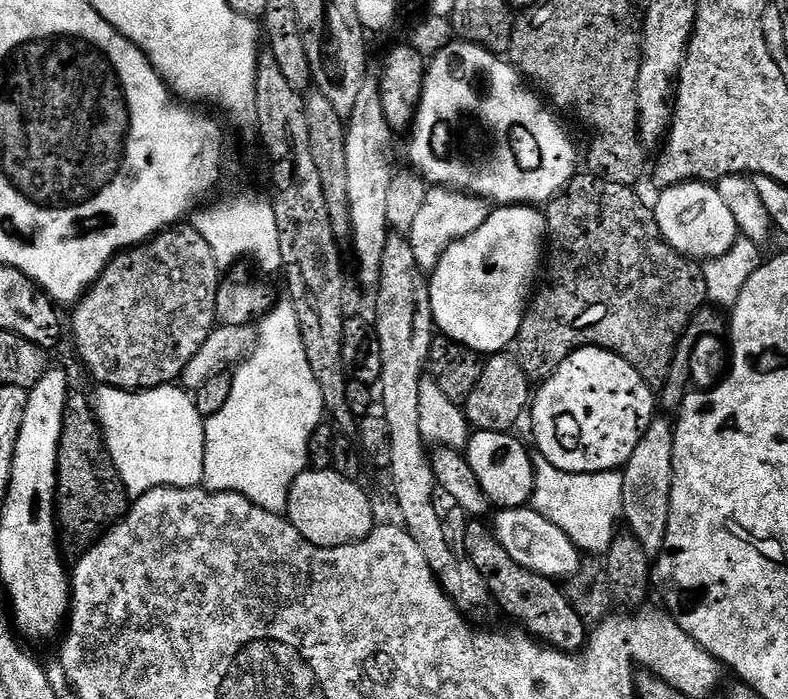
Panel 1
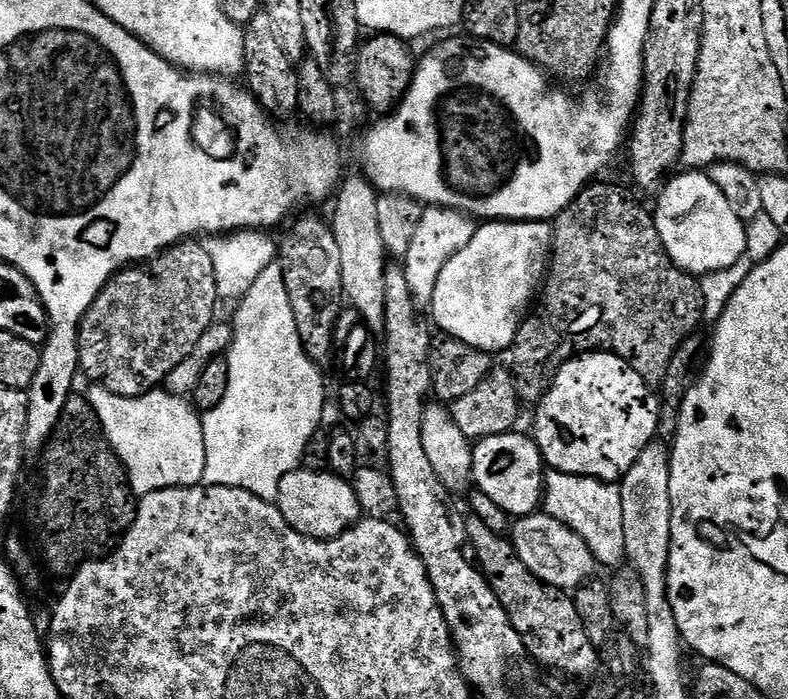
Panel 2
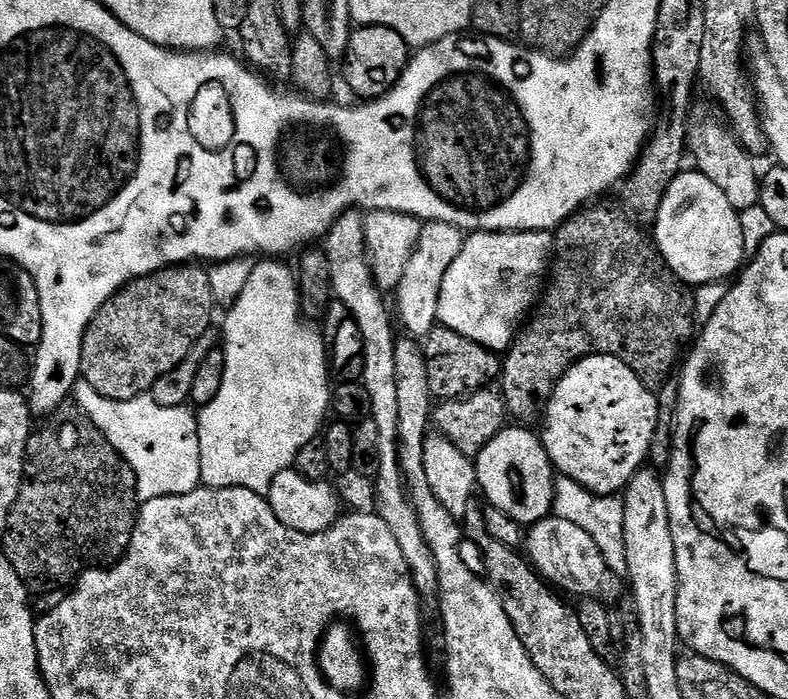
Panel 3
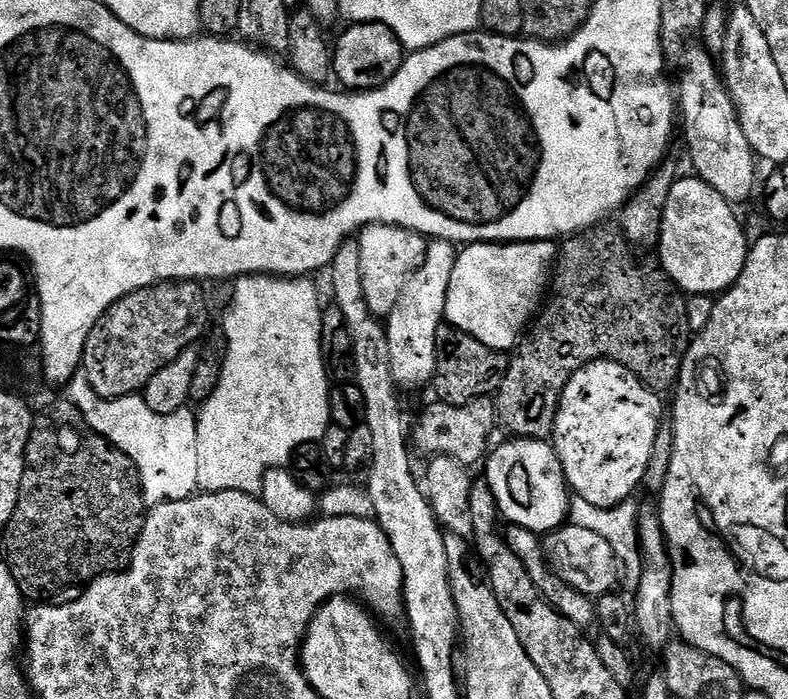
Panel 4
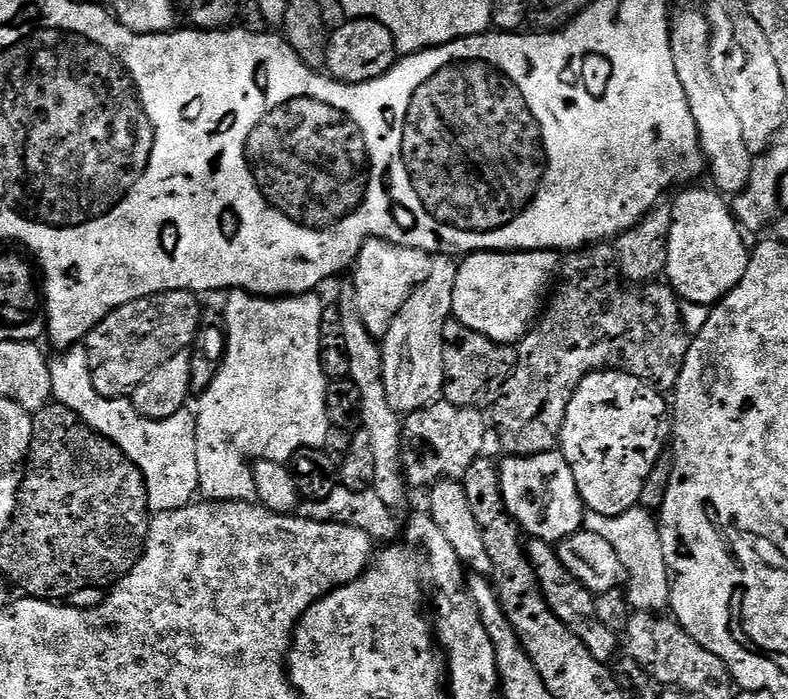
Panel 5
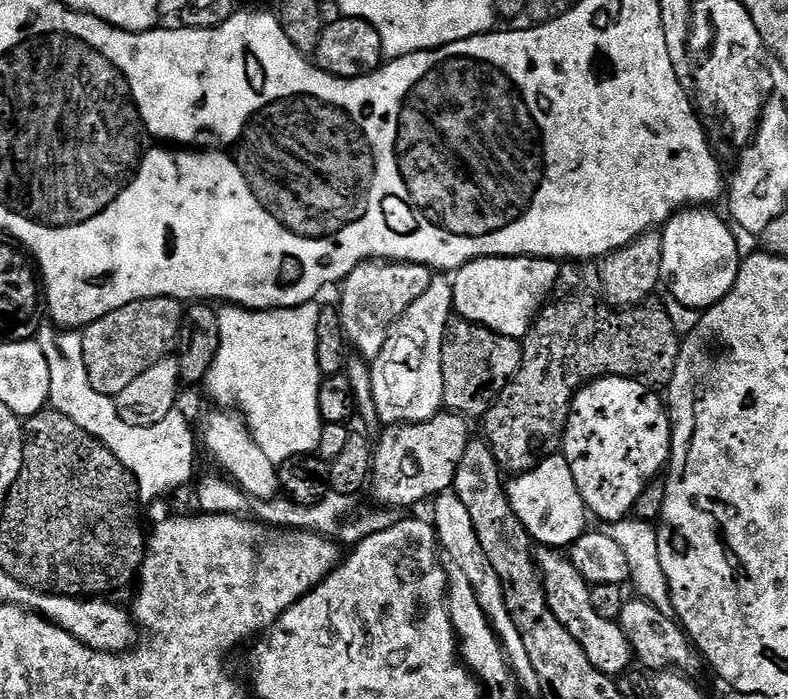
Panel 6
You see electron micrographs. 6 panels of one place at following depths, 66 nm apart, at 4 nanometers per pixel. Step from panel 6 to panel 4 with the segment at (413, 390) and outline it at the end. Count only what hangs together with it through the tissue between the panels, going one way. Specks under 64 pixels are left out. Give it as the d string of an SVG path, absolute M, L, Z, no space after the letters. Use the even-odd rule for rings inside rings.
M432 240L426 250L426 262L408 279L394 310L386 318L390 370L397 389L431 385L436 374L436 335L445 323L446 294L450 290L450 274L454 274L457 245L449 240Z

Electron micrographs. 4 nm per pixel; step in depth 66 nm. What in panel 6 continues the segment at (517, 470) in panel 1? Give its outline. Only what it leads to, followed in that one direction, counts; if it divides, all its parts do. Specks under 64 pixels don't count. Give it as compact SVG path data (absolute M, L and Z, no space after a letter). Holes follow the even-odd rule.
M563 454L545 456L543 462L530 471L513 475L506 487L514 514L518 514L522 526L526 526L528 535L537 545L557 550L567 549L589 527L590 513L584 506L582 494L578 494L574 474L570 474L568 460Z

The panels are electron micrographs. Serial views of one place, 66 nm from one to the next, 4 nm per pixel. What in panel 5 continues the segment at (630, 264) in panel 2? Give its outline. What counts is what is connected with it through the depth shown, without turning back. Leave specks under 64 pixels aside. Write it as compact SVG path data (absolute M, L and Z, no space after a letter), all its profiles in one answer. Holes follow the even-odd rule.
M585 246L569 251L561 259L551 289L552 297L550 292L542 315L529 327L516 348L516 368L490 408L491 427L492 424L496 427L496 436L508 456L533 456L553 451L559 445L568 400L577 384L591 372L605 369L625 372L652 385L661 394L671 393L676 387L690 343L680 313L681 298L664 282L620 288L617 273L608 272L610 252L604 248L607 247Z

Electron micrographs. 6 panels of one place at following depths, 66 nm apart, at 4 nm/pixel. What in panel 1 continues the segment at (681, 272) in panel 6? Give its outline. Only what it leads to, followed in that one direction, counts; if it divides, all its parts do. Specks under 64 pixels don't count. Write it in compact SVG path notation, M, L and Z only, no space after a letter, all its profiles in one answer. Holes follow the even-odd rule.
M688 181L661 189L652 209L660 233L672 249L689 259L707 260L720 257L740 237L734 214L728 209L715 185L705 181Z

